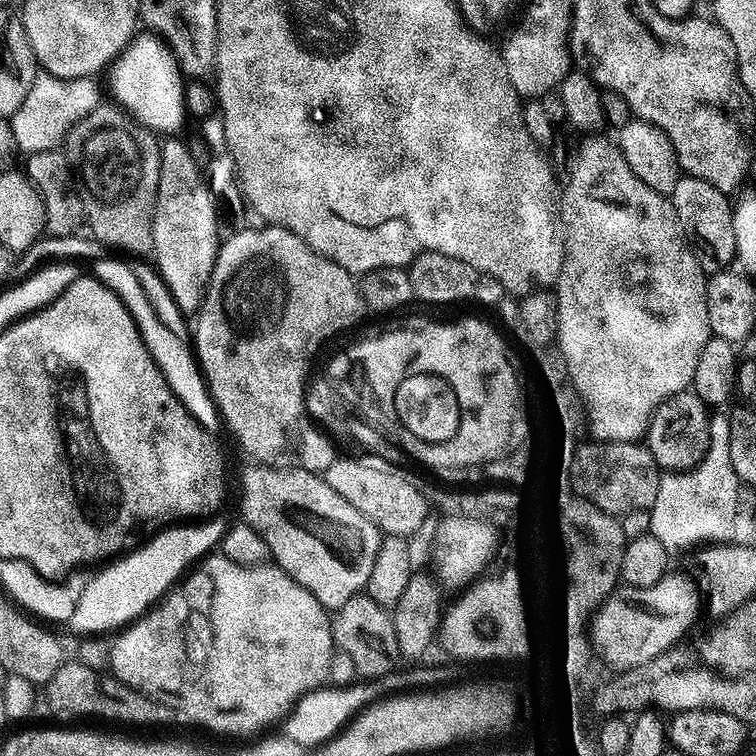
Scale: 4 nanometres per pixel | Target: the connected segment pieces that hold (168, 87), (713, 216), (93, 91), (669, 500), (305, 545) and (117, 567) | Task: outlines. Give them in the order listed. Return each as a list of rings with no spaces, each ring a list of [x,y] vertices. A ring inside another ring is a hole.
[[[155,34],[133,36],[125,51],[110,65],[112,92],[132,114],[138,123],[157,134],[170,131],[176,134],[186,121],[184,111],[185,77],[180,71],[172,49]]]
[[[681,175],[680,181],[670,194],[670,199],[678,214],[684,238],[692,248],[694,258],[698,258],[698,266],[702,266],[705,274],[725,271],[731,265],[728,263],[736,260],[733,201],[728,201],[731,199],[722,190],[714,190],[710,182],[702,182],[702,178],[686,175]]]
[[[37,71],[22,106],[10,117],[17,149],[24,154],[37,153],[38,150],[57,149],[70,129],[102,102],[96,82],[93,77],[58,79],[56,75],[49,72]]]
[[[713,413],[708,422],[708,450],[702,462],[693,468],[672,470],[663,473],[660,477],[658,497],[654,506],[649,509],[649,535],[658,538],[670,556],[676,555],[680,550],[703,544],[722,543],[728,536],[732,536],[734,512],[736,512],[736,482],[739,480],[730,459],[730,434],[732,433],[732,420],[730,416]]]
[[[251,466],[244,472],[240,488],[240,512],[243,523],[249,524],[266,542],[269,557],[298,586],[311,594],[325,610],[342,607],[350,598],[361,595],[367,589],[370,570],[374,570],[374,558],[380,549],[381,533],[354,506],[346,502],[324,481],[323,475],[301,468],[266,468]]]
[[[216,519],[165,527],[135,550],[113,559],[104,566],[109,568],[102,569],[96,577],[92,576],[87,581],[66,623],[67,627],[84,632],[80,634],[104,634],[100,632],[108,632],[111,628],[123,629],[143,616],[185,575],[189,565],[209,555],[219,545],[226,524]]]

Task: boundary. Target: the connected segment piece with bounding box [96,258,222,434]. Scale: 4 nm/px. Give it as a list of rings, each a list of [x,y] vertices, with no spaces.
[[[100,258],[96,260],[99,265],[99,274],[104,280],[115,287],[115,293],[126,306],[126,310],[132,315],[132,320],[136,323],[136,329],[140,332],[142,342],[146,350],[154,358],[158,370],[166,378],[170,390],[175,394],[182,406],[186,406],[188,413],[198,421],[208,432],[219,433],[222,428],[222,417],[216,411],[216,403],[212,401],[212,395],[208,392],[208,386],[204,383],[204,374],[200,370],[200,365],[194,355],[193,349],[156,313],[156,308],[152,305],[152,300],[148,297],[148,292],[144,289],[142,281],[136,277],[136,272],[124,260],[107,260]]]

